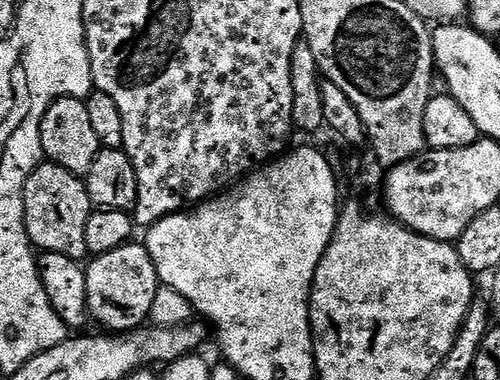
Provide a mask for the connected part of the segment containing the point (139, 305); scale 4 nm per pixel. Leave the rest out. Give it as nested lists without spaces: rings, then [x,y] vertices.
[[[136,242],[123,243],[118,249],[110,249],[110,253],[95,256],[84,272],[89,316],[104,326],[101,328],[112,333],[127,333],[143,328],[149,322],[154,293],[158,293],[162,285],[147,246],[143,242]]]

